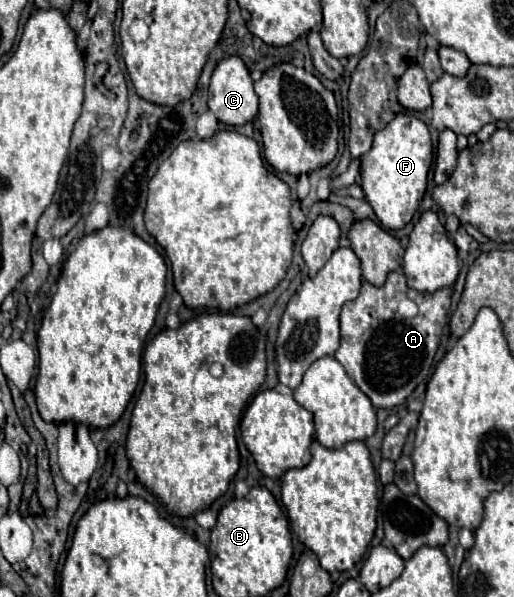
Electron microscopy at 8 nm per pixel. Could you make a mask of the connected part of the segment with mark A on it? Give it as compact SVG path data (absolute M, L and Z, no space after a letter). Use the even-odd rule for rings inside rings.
M402 271L388 275L382 287L362 283L360 295L348 301L340 313L340 349L336 359L342 363L354 383L370 397L374 407L392 409L400 405L418 383L422 383L432 367L440 335L448 323L452 289L440 289L436 293L418 293L406 285ZM410 297L418 305L414 319L404 319L398 313L398 301Z

